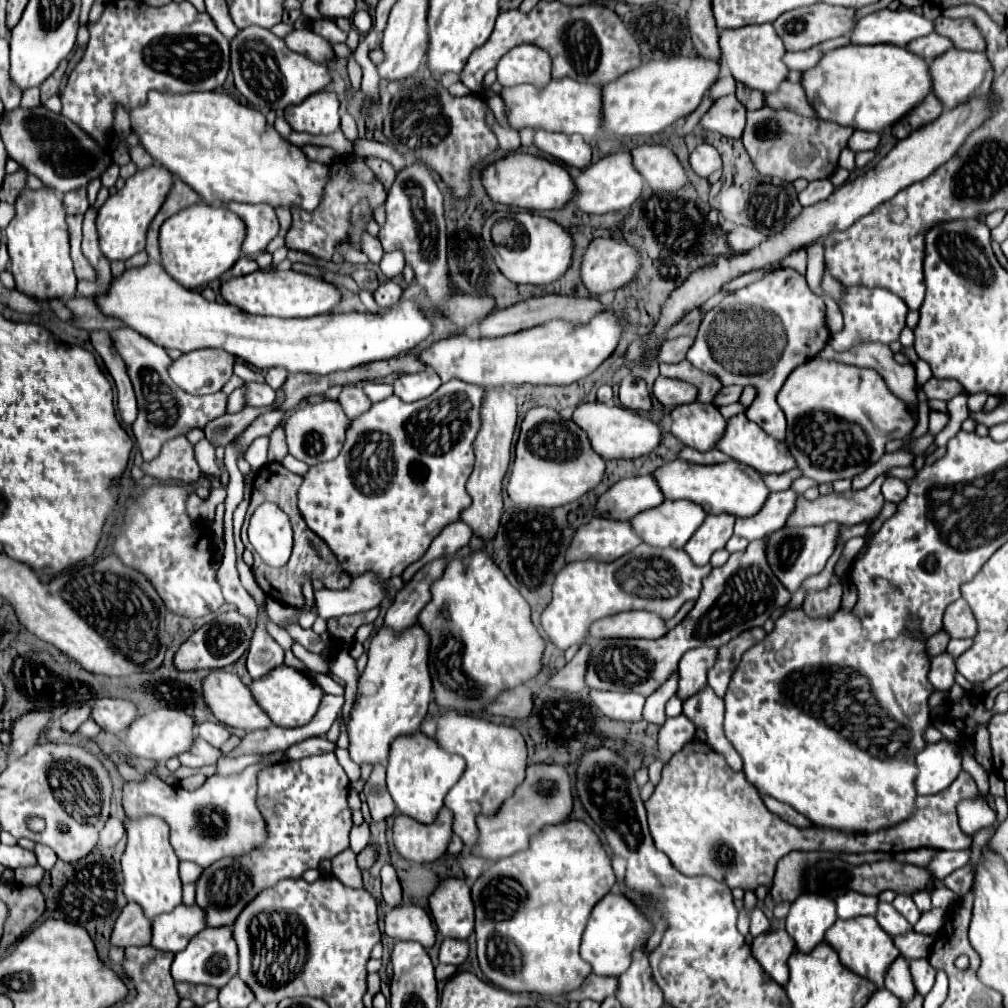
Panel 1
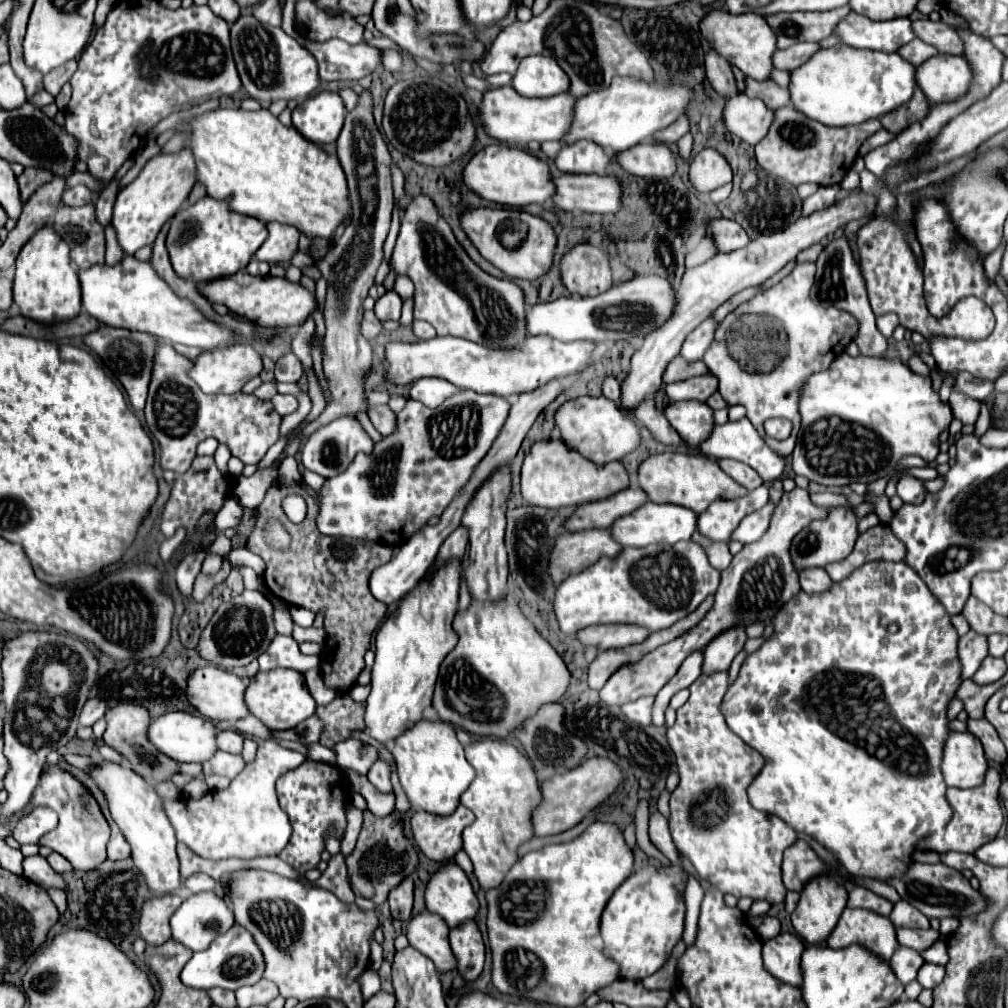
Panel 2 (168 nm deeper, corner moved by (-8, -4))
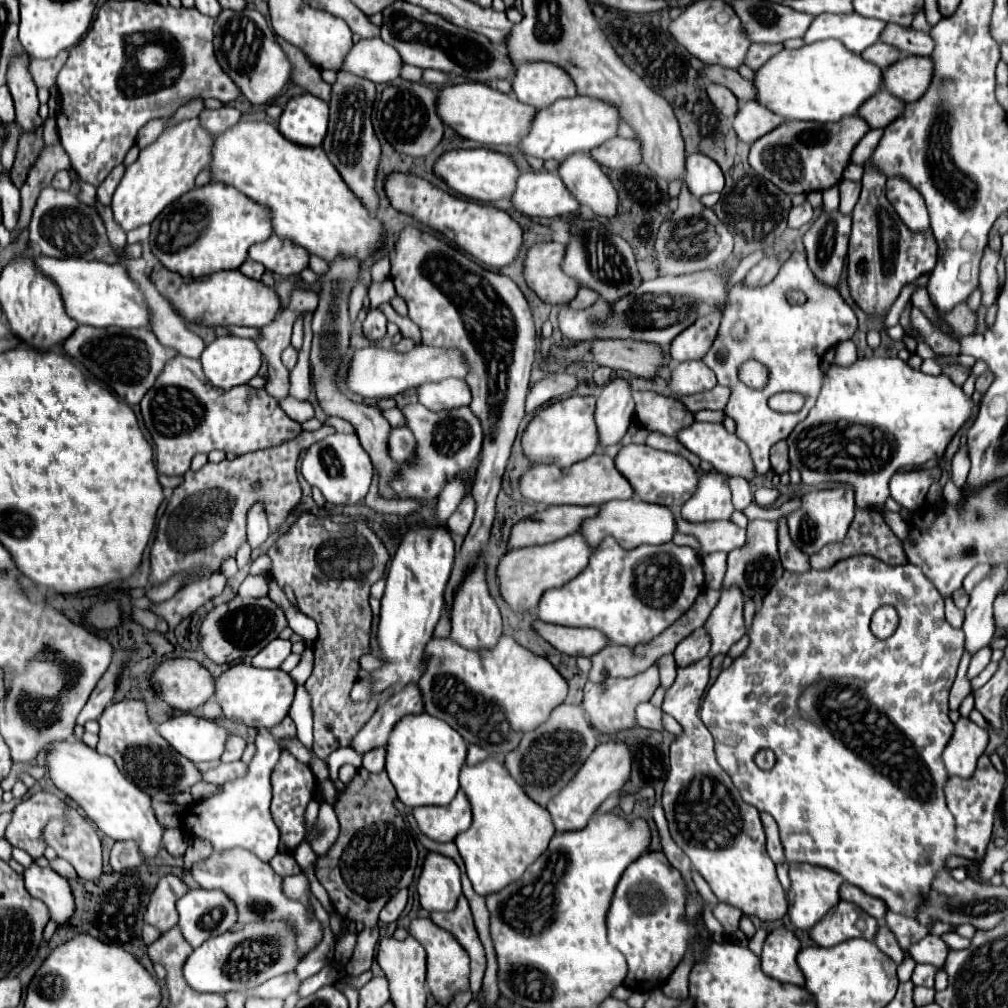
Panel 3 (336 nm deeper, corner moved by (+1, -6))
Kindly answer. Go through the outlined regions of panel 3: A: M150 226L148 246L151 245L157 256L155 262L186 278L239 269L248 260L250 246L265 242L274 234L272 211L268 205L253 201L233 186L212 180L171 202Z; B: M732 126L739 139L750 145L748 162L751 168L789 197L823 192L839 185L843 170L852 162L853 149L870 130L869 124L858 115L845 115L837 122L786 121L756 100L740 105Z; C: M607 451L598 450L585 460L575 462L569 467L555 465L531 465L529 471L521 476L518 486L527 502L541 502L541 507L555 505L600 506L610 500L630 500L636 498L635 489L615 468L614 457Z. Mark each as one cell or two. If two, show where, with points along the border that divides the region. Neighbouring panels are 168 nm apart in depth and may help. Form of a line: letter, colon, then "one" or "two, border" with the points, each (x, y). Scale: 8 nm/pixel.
A: one
B: two, border (786, 121), (777, 125), (750, 145)
C: one

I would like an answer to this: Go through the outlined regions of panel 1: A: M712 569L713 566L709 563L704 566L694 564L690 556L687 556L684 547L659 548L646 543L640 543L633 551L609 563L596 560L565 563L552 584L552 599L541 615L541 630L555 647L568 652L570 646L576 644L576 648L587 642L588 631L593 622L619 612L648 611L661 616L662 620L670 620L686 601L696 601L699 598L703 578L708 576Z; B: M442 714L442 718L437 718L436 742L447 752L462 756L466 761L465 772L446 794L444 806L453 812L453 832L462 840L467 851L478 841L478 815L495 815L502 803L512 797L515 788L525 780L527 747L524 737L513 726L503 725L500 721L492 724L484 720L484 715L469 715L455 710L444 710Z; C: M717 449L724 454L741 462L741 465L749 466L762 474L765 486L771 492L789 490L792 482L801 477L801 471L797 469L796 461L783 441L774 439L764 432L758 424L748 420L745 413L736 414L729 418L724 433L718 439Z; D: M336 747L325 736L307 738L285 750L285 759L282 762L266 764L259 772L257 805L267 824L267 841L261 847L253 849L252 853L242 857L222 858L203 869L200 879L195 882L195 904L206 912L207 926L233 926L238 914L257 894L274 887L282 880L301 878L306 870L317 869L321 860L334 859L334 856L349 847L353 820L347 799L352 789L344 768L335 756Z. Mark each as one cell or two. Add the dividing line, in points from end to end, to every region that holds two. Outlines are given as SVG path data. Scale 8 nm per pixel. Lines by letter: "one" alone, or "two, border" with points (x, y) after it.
A: one
B: one
C: two, border (796, 468), (793, 467), (779, 473), (762, 474)
D: two, border (333, 752), (328, 751), (307, 755), (299, 759), (285, 759)

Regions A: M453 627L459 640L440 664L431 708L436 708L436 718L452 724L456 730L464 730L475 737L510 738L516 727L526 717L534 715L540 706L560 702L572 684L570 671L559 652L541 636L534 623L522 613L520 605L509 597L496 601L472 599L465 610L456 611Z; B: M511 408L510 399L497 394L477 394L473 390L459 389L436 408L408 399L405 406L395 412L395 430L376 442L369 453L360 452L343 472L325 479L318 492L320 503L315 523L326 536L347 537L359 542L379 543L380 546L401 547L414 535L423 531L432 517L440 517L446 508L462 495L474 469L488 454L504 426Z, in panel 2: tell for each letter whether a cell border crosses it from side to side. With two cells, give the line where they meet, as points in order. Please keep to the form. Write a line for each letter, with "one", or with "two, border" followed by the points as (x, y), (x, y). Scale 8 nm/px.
A: one
B: one

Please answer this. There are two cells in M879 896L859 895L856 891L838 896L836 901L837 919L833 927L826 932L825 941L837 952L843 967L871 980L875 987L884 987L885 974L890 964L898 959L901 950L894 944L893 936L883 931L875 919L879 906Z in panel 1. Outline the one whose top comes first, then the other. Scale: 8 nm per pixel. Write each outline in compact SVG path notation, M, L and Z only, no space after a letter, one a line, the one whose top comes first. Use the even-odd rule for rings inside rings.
M856 891L838 896L836 901L837 919L849 920L862 916L875 916L879 906L879 896L859 895Z
M862 916L854 919L836 919L833 927L826 932L825 941L837 952L843 967L871 980L875 987L884 987L885 974L889 971L890 964L898 959L901 950L894 944L893 936L883 931L875 916Z

